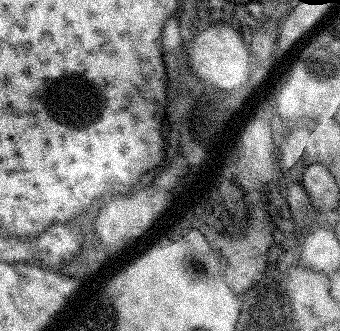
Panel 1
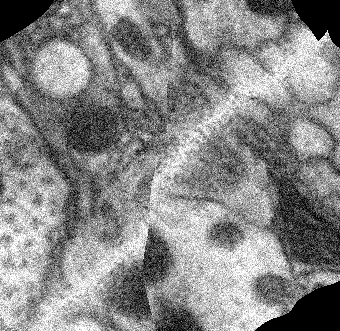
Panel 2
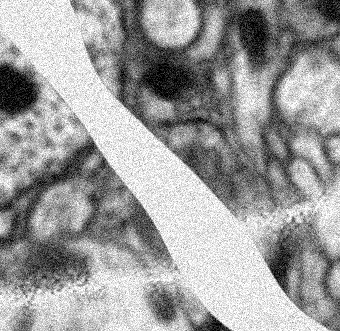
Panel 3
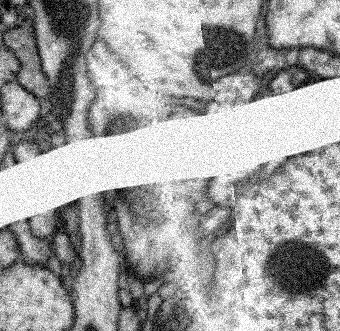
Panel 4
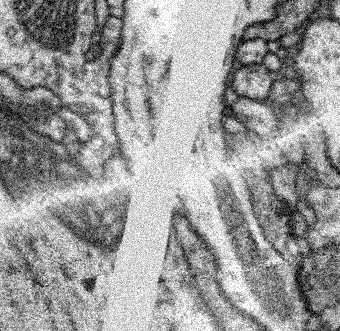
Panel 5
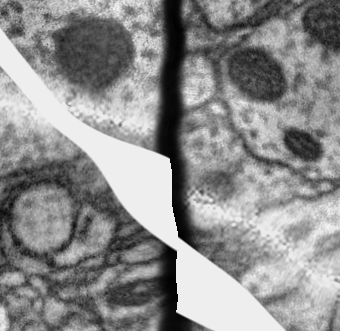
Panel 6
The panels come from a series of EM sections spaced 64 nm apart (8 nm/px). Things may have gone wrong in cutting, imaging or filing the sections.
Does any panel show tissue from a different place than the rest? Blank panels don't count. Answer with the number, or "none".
5

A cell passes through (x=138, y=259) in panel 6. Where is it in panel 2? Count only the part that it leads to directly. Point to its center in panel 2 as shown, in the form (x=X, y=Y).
(x=131, y=96)

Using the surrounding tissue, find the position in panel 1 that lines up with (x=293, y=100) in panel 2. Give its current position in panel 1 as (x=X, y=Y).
(x=334, y=208)

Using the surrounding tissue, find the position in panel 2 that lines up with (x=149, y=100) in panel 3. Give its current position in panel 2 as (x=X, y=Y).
(x=86, y=162)

